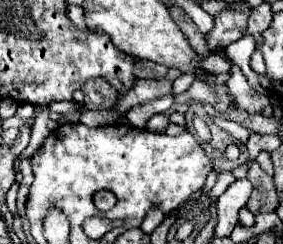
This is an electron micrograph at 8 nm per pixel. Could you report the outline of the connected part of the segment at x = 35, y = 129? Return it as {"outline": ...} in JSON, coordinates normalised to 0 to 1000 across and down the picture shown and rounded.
{"outline":[[[155,455],[141,480],[127,480],[127,496],[120,496],[120,512],[113,512],[106,586],[99,586],[99,602],[78,619],[71,643],[78,643],[78,652],[85,652],[85,643],[106,652],[106,643],[134,619],[134,602],[148,602],[163,553],[177,553],[177,537],[170,537],[170,463]]]}

